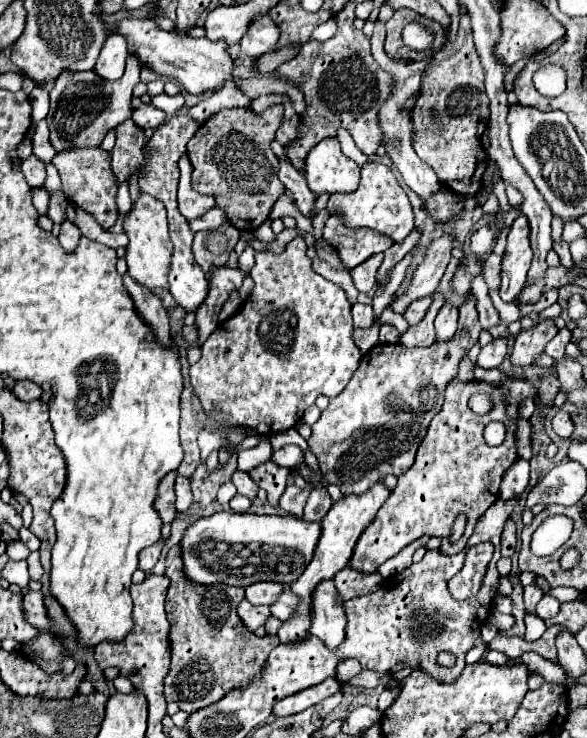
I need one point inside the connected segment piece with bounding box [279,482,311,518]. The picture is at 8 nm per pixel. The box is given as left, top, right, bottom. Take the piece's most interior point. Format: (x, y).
(293, 499)

